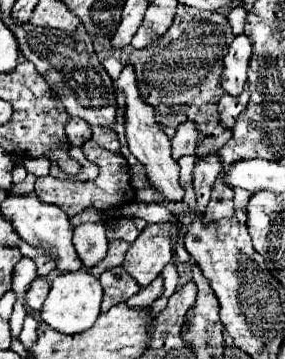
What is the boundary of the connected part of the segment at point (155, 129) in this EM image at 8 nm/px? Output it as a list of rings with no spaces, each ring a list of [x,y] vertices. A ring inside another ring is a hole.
[[[125,65],[119,79],[115,81],[117,89],[125,95],[125,137],[127,137],[127,147],[129,151],[137,157],[139,163],[145,165],[147,177],[155,189],[163,193],[165,199],[171,201],[181,201],[183,199],[183,189],[179,185],[179,165],[171,157],[171,139],[165,135],[163,127],[155,121],[155,107],[143,103],[143,97],[139,95],[137,79],[133,65]]]

